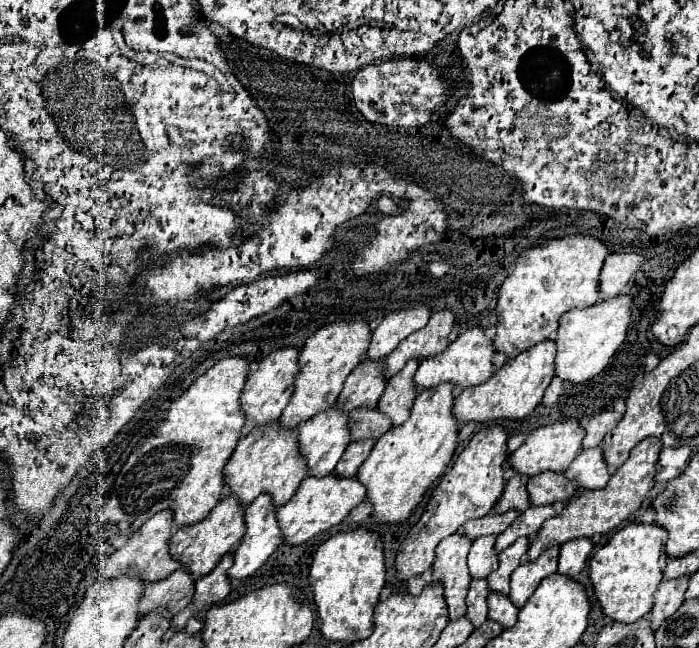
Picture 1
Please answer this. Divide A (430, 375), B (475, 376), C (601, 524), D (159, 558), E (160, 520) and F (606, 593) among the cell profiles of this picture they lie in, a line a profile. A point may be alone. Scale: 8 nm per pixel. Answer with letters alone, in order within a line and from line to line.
A B
C
D E
F

